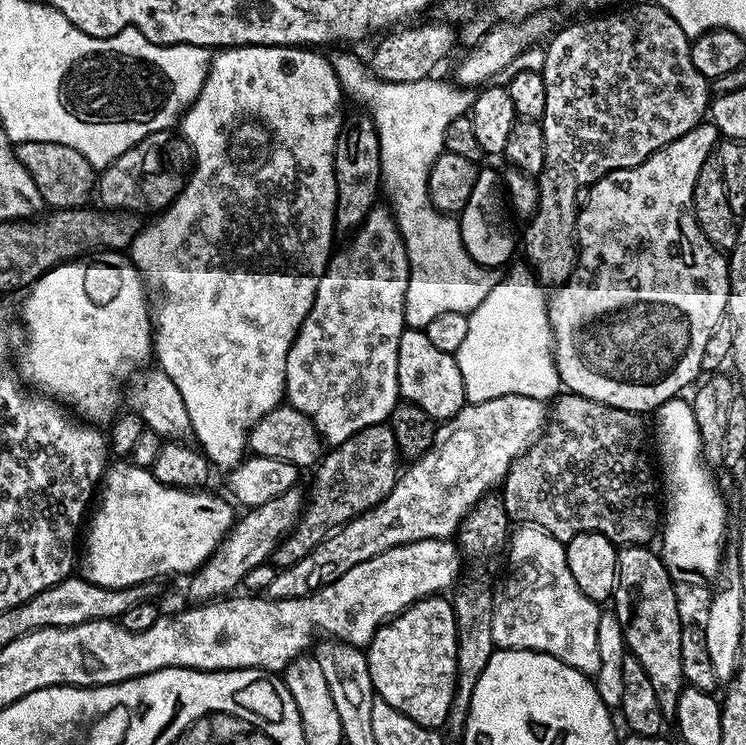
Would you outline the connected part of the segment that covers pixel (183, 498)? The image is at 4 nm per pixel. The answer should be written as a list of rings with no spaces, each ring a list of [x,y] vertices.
[[[131,462],[109,463],[104,469],[104,479],[98,488],[96,513],[94,508],[86,528],[88,549],[85,552],[83,549],[82,552],[83,579],[103,588],[129,588],[135,584],[145,584],[147,580],[160,580],[165,578],[164,576],[172,576],[175,572],[195,572],[212,557],[217,546],[232,529],[233,505],[221,496],[211,496],[208,490],[166,488],[147,468],[139,468]]]

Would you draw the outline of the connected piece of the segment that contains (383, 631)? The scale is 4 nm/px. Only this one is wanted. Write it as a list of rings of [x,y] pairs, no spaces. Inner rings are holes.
[[[433,594],[425,596],[422,600],[415,600],[408,609],[398,616],[393,616],[384,627],[379,628],[366,646],[375,695],[385,700],[390,706],[394,706],[394,710],[406,714],[406,718],[414,718],[418,726],[443,729],[445,722],[448,721],[452,699],[456,693],[457,654],[456,623],[451,599],[440,594]]]

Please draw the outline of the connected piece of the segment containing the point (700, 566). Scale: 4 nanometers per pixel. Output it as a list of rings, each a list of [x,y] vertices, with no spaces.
[[[677,398],[674,400],[667,400],[659,408],[655,409],[654,417],[656,416],[656,436],[654,432],[654,448],[660,451],[660,464],[658,460],[658,468],[662,473],[662,496],[668,499],[668,508],[663,509],[662,512],[662,536],[664,532],[664,552],[662,551],[662,559],[666,570],[671,574],[673,581],[677,585],[683,586],[683,584],[700,584],[703,580],[712,580],[721,575],[721,553],[716,553],[716,480],[712,477],[713,469],[709,467],[702,455],[702,442],[700,441],[700,427],[698,422],[694,422],[694,410],[691,403],[687,399]]]

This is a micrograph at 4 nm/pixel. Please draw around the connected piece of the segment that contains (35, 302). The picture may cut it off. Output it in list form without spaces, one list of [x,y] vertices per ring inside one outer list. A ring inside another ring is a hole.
[[[104,250],[97,256],[100,256],[97,260],[63,261],[49,272],[43,272],[31,285],[29,296],[20,308],[24,319],[24,349],[18,352],[18,375],[21,381],[32,383],[37,393],[63,402],[69,409],[72,407],[80,415],[77,417],[104,426],[121,411],[124,379],[131,374],[132,367],[143,369],[143,364],[153,359],[154,329],[146,281],[135,264],[116,250]]]

